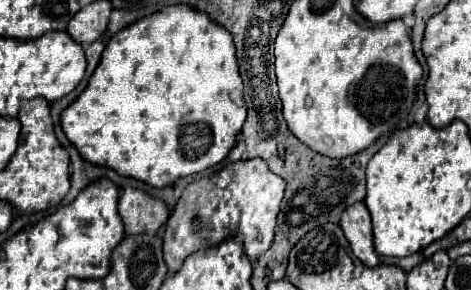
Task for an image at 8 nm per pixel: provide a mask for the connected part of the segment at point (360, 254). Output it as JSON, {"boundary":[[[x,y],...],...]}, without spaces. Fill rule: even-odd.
{"boundary":[[[357,202],[343,212],[341,228],[343,228],[345,238],[351,244],[351,250],[355,252],[355,256],[361,262],[365,262],[367,266],[377,266],[379,256],[373,250],[371,216],[369,216],[369,210],[363,202]]]}

